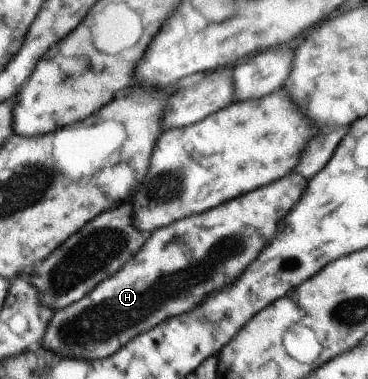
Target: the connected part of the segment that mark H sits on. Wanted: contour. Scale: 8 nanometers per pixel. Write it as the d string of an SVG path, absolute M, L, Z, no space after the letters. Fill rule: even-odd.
M293 172L283 179L232 199L219 207L196 216L176 221L171 226L154 231L148 236L140 253L136 253L118 273L102 281L80 302L58 310L46 331L44 351L48 355L86 359L90 362L115 355L138 335L160 326L164 321L188 314L218 293L225 292L238 277L242 277L260 251L276 237L286 215L298 205L309 181Z

